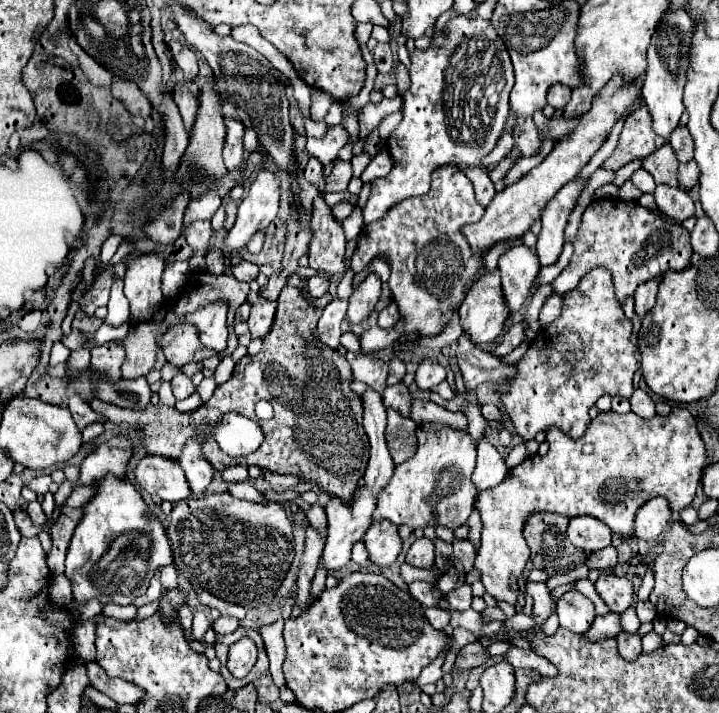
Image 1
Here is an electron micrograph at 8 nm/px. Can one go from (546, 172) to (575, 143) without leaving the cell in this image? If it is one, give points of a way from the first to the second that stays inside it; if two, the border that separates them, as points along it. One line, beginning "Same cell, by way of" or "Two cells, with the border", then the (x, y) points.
Same cell, by way of (557, 153)

